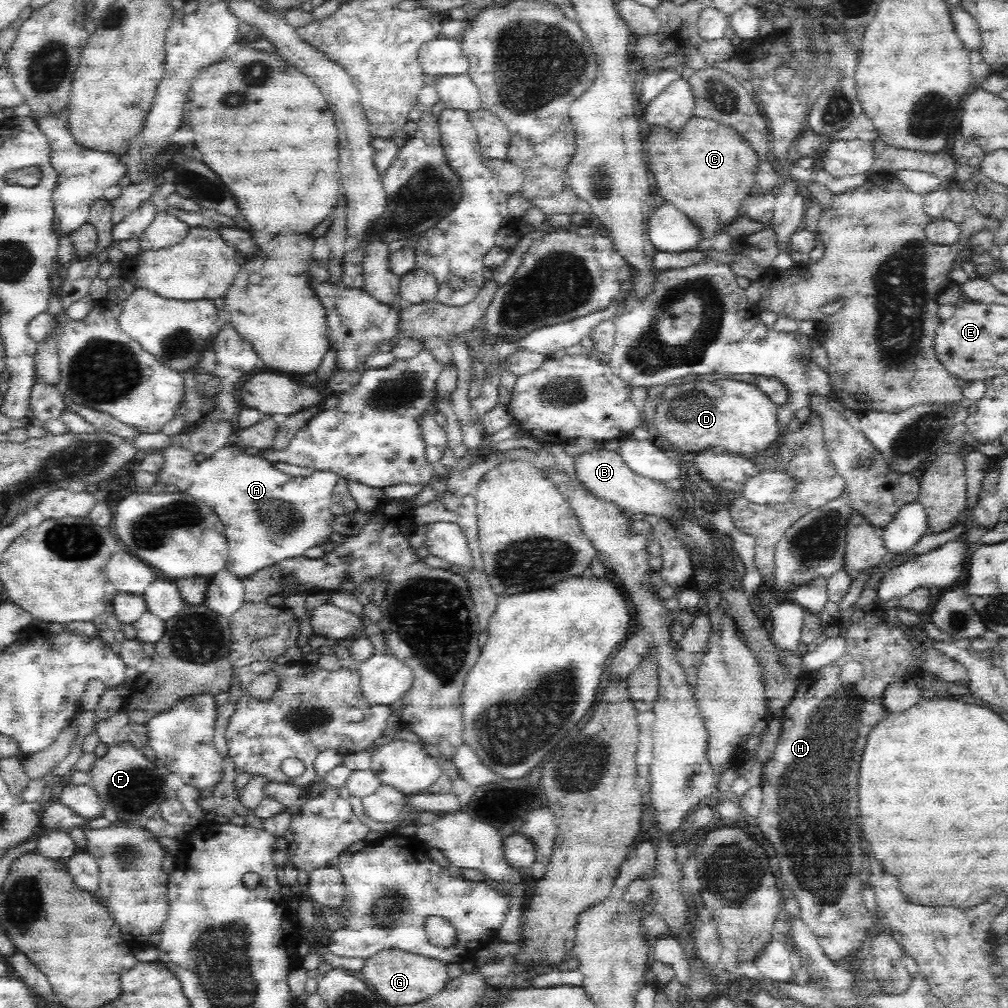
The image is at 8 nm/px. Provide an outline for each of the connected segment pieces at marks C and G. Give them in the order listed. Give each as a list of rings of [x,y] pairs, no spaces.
[[[692,116],[686,127],[680,132],[662,127],[647,127],[648,138],[644,142],[644,152],[648,158],[647,167],[656,180],[655,196],[663,202],[670,203],[688,217],[692,224],[700,228],[701,240],[712,240],[718,234],[724,234],[722,228],[732,224],[738,218],[740,206],[750,196],[750,187],[754,184],[757,167],[756,153],[737,132],[718,124],[715,120]]]
[[[388,949],[367,958],[361,973],[364,975],[364,983],[376,994],[380,994],[384,1002],[388,1002],[386,1005],[411,1005],[438,994],[448,984],[446,965],[438,960],[411,952]]]

